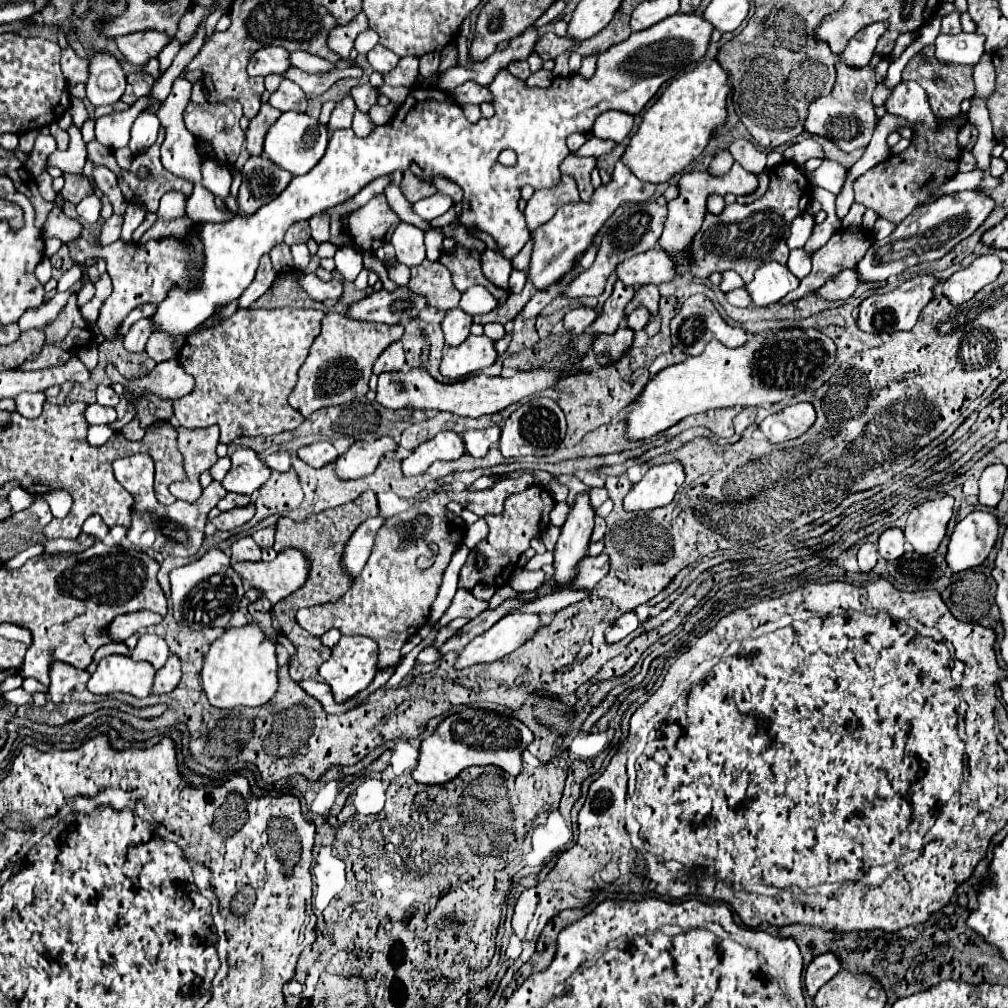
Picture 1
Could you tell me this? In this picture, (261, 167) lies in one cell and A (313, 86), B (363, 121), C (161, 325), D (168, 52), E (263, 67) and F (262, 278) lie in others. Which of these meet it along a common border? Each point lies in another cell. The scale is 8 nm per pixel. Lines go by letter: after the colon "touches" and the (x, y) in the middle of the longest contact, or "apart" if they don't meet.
A: apart
B: apart
C: touches (270, 201)
D: apart
E: apart
F: apart

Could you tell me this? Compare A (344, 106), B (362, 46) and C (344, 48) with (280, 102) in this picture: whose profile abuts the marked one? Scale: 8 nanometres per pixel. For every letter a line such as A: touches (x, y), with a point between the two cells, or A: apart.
A: apart
B: apart
C: apart

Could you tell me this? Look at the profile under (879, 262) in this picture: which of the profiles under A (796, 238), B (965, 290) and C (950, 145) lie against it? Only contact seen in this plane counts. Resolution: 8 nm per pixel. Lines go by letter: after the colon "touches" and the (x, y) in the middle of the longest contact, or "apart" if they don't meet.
A: apart
B: apart
C: touches (910, 212)

